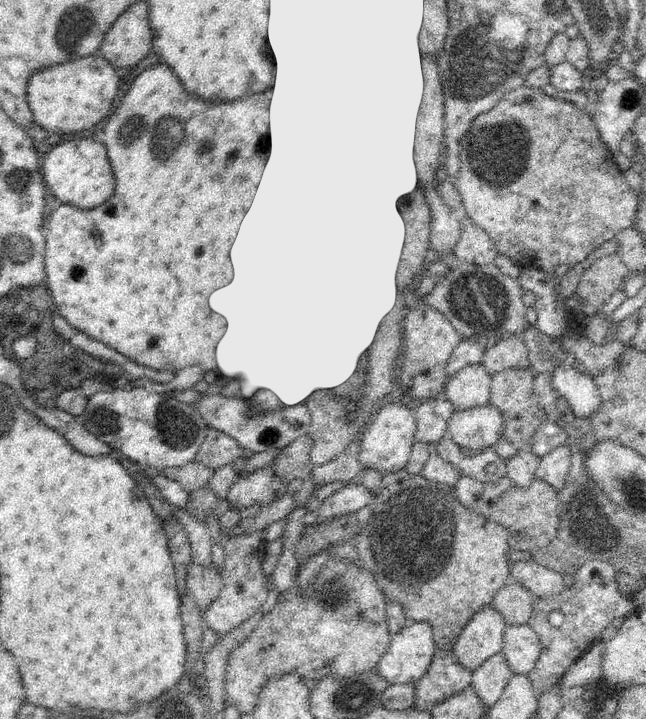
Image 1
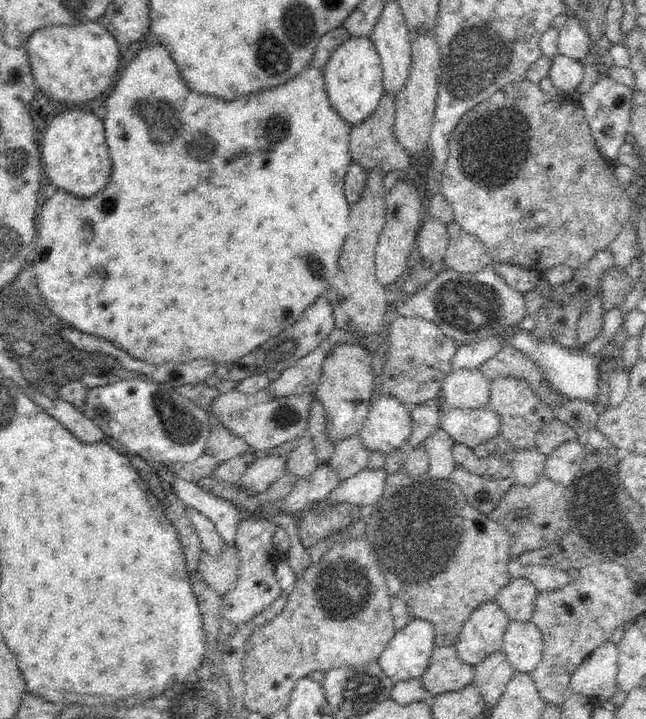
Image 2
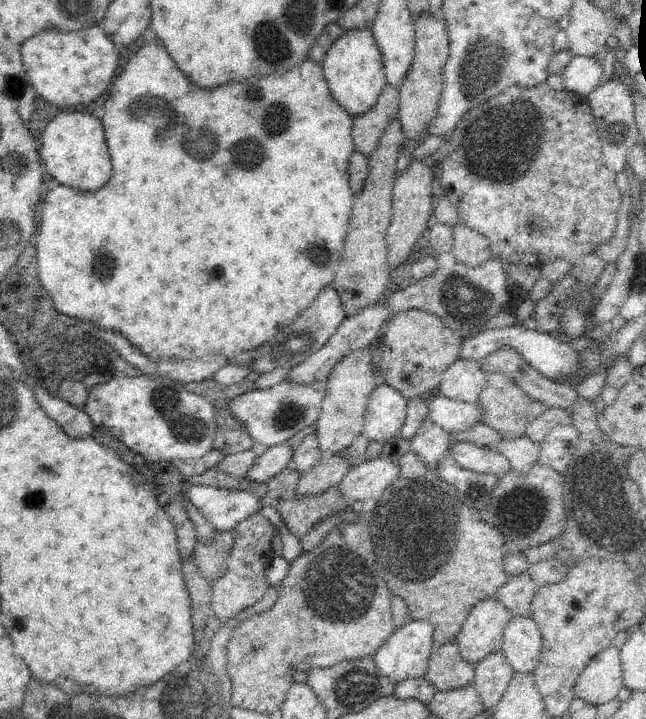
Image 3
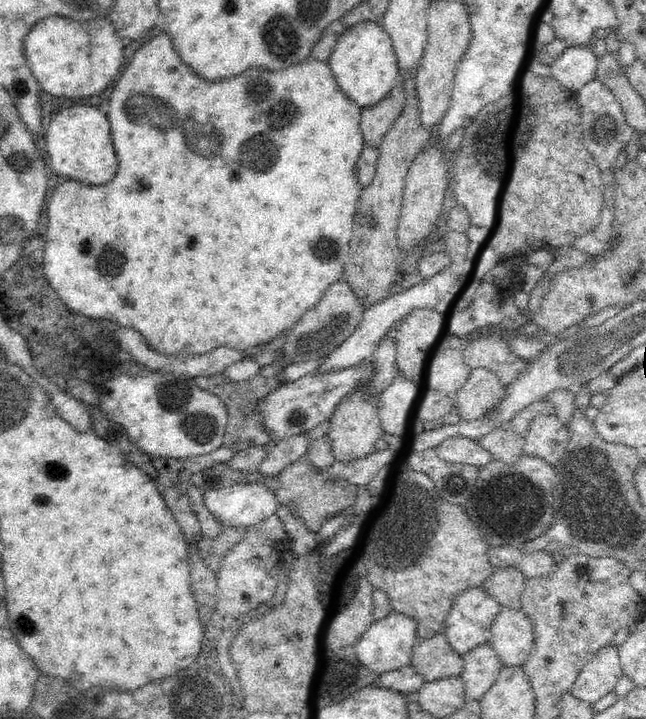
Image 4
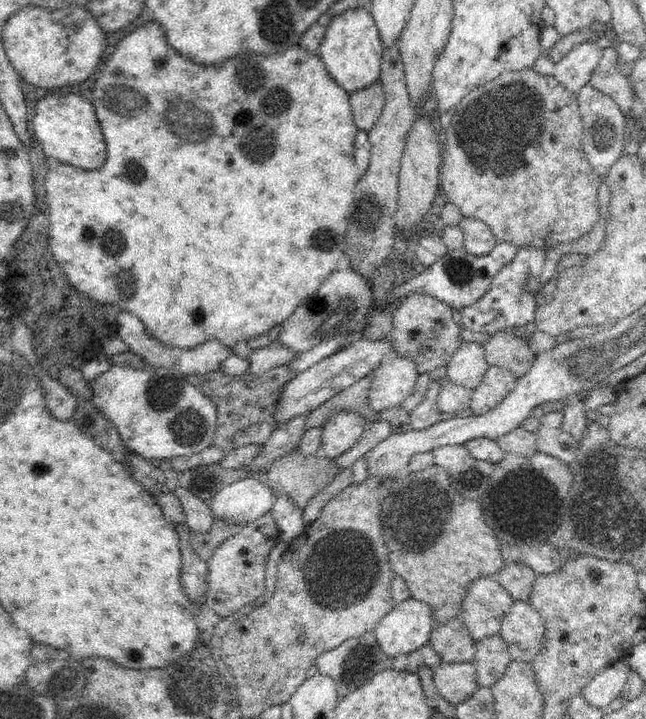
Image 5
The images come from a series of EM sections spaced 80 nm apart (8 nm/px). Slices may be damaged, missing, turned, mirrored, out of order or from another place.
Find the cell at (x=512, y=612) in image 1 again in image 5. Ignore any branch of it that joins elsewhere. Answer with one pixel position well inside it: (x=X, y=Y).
(x=519, y=580)

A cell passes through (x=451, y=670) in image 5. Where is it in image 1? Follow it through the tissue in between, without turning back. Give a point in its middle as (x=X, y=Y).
(x=466, y=708)

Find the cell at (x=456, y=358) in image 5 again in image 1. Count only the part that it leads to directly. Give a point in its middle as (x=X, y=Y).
(x=474, y=388)

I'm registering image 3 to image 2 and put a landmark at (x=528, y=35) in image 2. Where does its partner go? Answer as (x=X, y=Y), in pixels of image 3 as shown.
(x=538, y=37)

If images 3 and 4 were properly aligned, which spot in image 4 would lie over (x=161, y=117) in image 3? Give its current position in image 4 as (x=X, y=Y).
(x=166, y=119)

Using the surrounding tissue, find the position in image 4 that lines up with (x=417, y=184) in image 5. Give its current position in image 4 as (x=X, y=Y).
(x=424, y=188)

